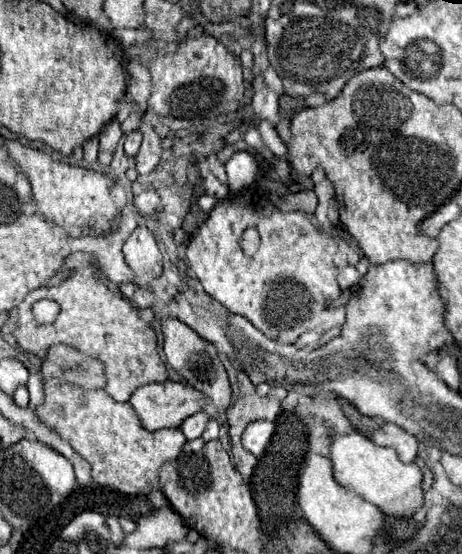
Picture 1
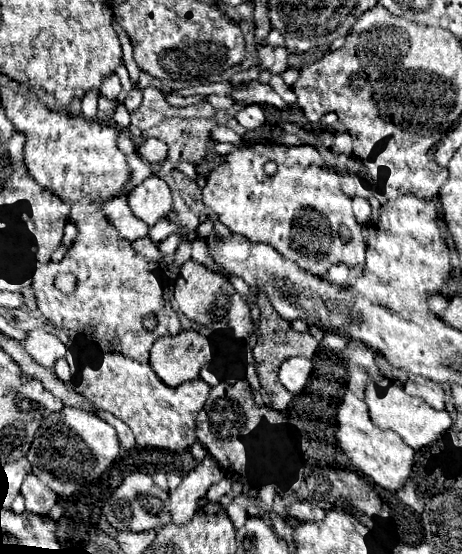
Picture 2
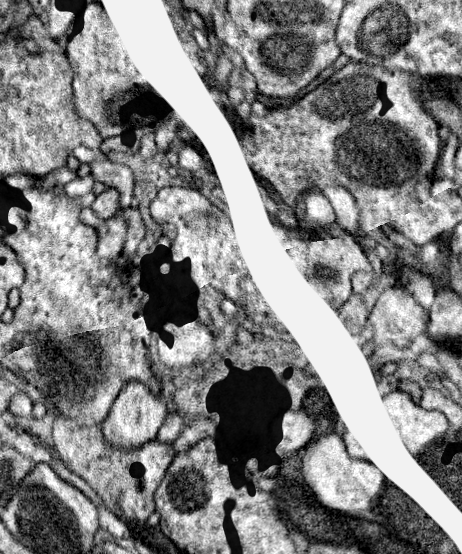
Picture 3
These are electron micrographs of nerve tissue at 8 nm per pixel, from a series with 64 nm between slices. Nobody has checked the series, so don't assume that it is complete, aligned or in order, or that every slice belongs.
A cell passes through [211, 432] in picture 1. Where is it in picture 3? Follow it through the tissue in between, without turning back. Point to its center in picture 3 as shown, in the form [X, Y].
[189, 436]

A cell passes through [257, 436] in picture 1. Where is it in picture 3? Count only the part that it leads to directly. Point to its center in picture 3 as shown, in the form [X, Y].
[295, 430]

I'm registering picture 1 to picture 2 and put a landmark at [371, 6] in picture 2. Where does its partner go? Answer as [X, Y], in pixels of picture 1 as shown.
[375, 66]

